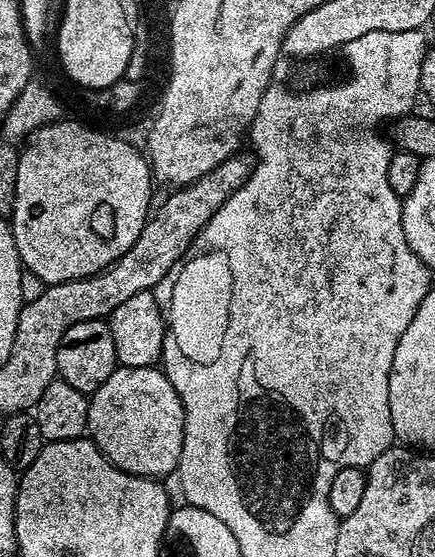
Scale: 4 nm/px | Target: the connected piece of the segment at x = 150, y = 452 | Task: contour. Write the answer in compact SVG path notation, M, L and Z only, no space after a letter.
M117 365L110 380L89 397L88 430L91 441L119 470L160 480L180 464L184 405L163 369Z

